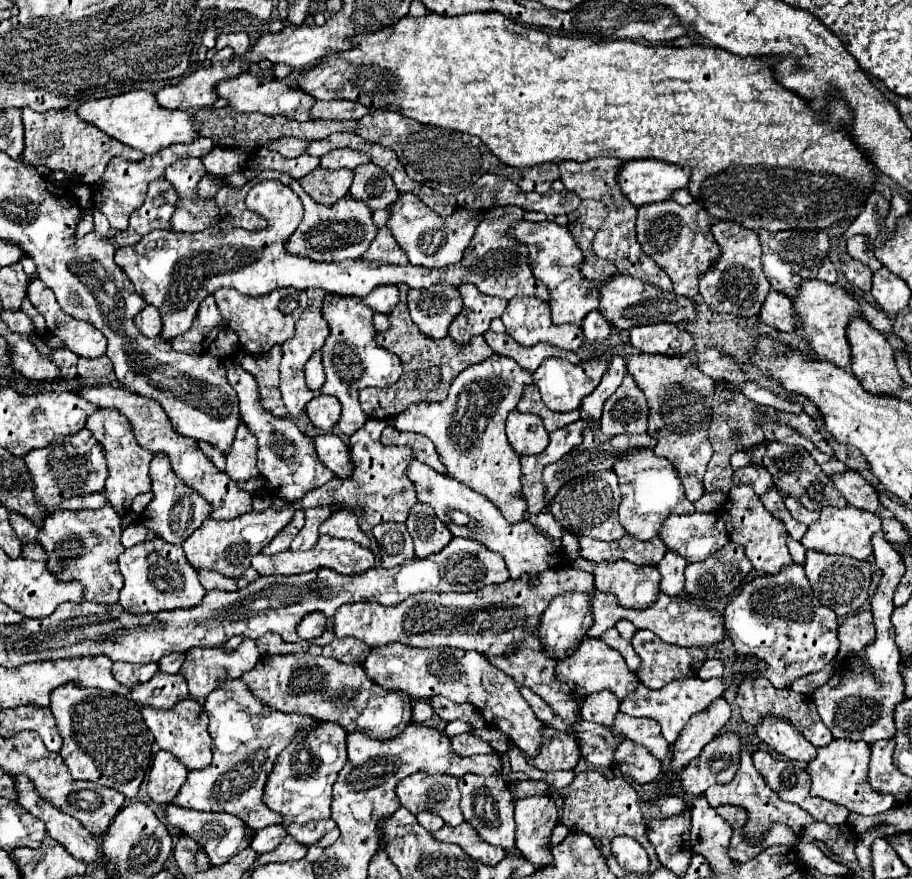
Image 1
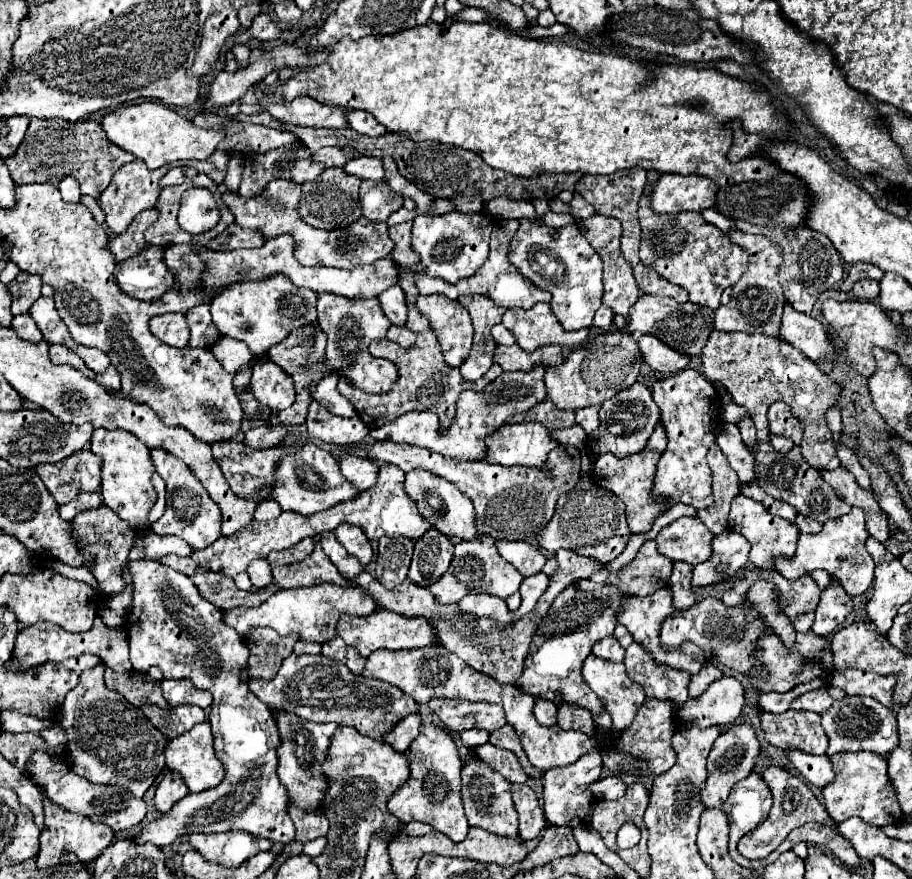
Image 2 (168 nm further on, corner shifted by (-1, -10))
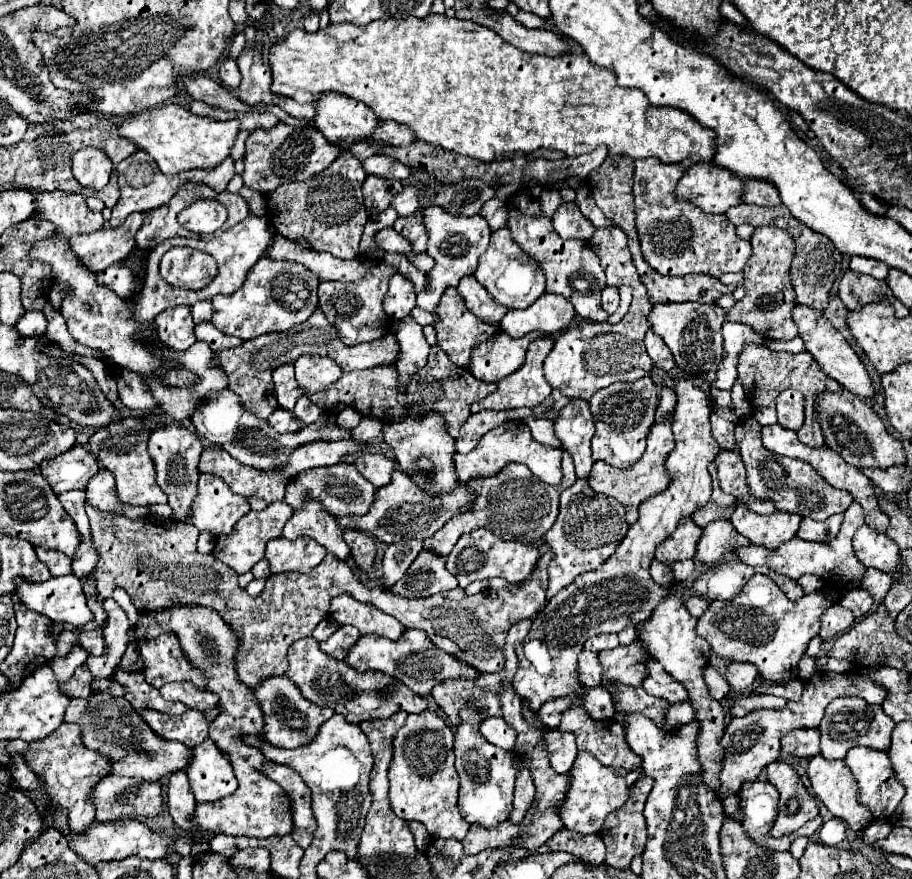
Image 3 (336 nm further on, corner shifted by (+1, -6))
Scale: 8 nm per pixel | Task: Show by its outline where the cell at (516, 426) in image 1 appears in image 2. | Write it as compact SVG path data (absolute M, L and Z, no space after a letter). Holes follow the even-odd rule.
M520 423L520 425L502 425L498 433L488 437L488 461L498 465L524 465L524 467L542 467L548 453L558 445L550 431L542 423Z

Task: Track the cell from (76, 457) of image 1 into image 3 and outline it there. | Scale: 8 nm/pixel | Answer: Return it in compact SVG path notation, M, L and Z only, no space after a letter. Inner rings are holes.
M72 447L70 451L46 459L40 465L42 477L50 483L56 495L72 489L86 489L90 477L98 473L98 461L86 447Z

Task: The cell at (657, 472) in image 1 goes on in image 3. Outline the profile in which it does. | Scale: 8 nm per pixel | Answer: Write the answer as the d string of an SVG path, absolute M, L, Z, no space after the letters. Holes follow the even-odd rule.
M672 415L662 421L662 423L654 423L650 433L648 433L648 447L644 451L644 455L628 469L610 469L610 465L606 463L594 463L590 477L588 477L588 485L594 491L604 491L610 497L616 497L622 507L626 509L626 521L632 525L638 521L638 507L646 497L654 497L656 493L662 493L668 485L670 485L670 475L666 473L666 457L670 453L670 449L674 449L674 435L670 429L672 423Z

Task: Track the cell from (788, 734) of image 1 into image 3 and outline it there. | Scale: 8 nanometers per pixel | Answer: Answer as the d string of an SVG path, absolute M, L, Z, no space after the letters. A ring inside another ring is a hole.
M816 755L810 759L810 765L808 765L808 777L810 777L810 783L812 783L812 789L814 793L822 799L822 803L828 807L828 811L842 819L844 823L848 823L848 827L852 831L862 831L866 829L874 817L872 817L872 811L860 803L860 791L858 791L858 783L854 779L854 775L850 773L850 769L846 767L844 761L826 761L822 755Z

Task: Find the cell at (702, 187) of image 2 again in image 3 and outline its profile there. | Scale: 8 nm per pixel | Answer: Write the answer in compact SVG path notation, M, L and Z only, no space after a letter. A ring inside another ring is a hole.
M696 163L680 179L676 193L704 209L704 213L722 215L742 203L744 183L728 169L712 163Z

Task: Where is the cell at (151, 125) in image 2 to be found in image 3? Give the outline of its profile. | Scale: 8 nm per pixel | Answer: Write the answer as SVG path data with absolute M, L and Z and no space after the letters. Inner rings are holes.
M164 103L154 109L142 111L138 115L130 115L124 119L118 129L126 139L134 141L138 149L146 149L146 153L158 163L164 175L174 175L190 169L214 169L226 157L230 157L230 149L240 133L240 121L214 121L206 117L198 117L176 103Z

